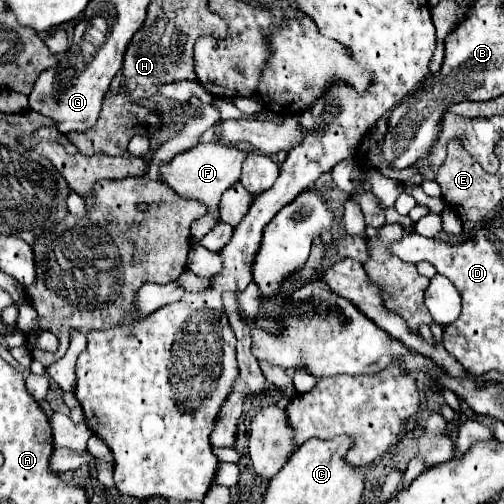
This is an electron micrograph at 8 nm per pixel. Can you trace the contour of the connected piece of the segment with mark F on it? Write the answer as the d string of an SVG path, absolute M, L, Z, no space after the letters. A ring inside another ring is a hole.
M206 143L206 145L196 145L192 149L178 153L168 165L164 165L160 169L162 181L168 183L170 187L174 187L174 191L178 191L178 195L184 195L186 199L196 199L196 201L208 203L208 215L194 221L191 225L193 244L198 243L220 221L220 197L234 183L238 183L246 155L248 155L248 151L238 149L238 147L220 145L220 143Z

